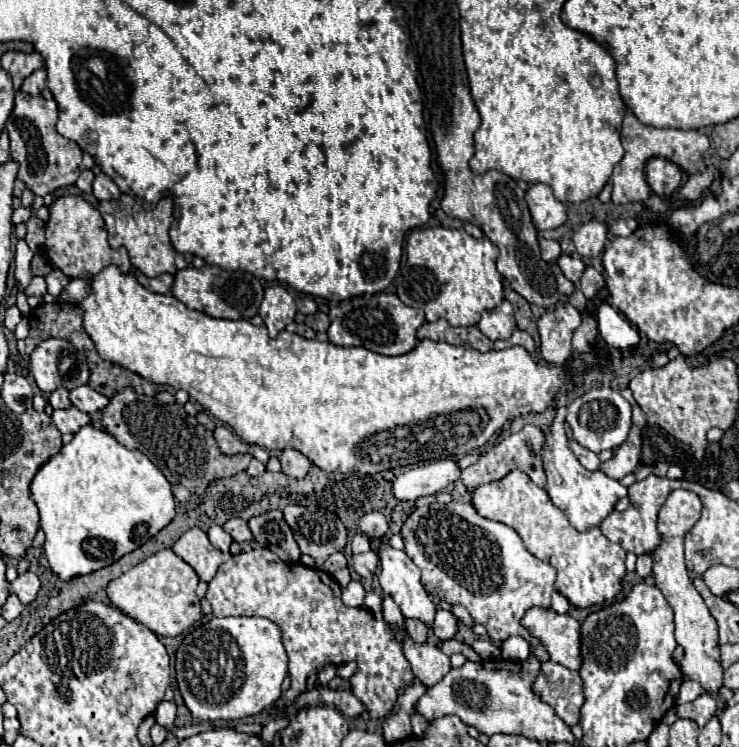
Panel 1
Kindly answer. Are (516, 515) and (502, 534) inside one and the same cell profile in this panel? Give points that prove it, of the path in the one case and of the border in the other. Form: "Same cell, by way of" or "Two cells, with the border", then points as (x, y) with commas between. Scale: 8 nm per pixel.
Two cells, with the border (473, 503), (476, 511), (482, 517), (498, 521), (498, 523), (504, 523), (504, 525), (514, 529), (522, 538), (526, 549), (534, 557), (549, 563)

